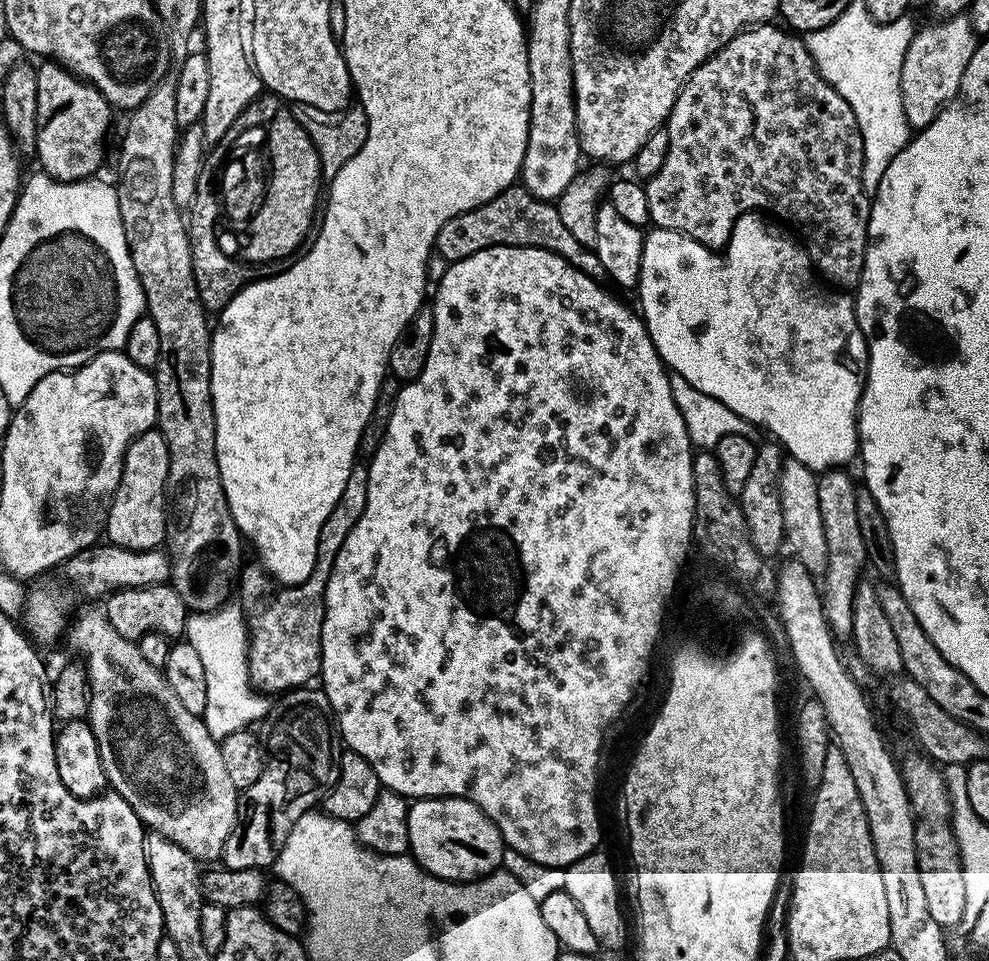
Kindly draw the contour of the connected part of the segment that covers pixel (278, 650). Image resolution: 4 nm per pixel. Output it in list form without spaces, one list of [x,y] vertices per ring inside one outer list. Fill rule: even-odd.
[[[357,462],[352,467],[350,478],[346,482],[346,490],[342,490],[342,498],[338,498],[338,506],[326,518],[326,522],[320,531],[318,542],[318,554],[316,565],[301,584],[280,584],[266,571],[259,562],[245,563],[240,570],[238,581],[238,603],[244,612],[244,618],[248,621],[248,677],[252,680],[252,686],[260,694],[283,694],[294,688],[302,688],[311,685],[320,674],[320,655],[322,654],[322,622],[324,621],[324,591],[330,582],[330,574],[334,562],[338,558],[338,550],[342,550],[342,542],[350,535],[350,530],[358,526],[358,518],[366,510],[366,498],[368,497],[368,464]]]

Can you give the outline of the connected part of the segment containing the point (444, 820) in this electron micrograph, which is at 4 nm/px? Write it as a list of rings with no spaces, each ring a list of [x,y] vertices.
[[[457,796],[417,799],[408,809],[408,829],[412,859],[440,880],[475,882],[503,865],[506,845],[496,823],[469,800]]]

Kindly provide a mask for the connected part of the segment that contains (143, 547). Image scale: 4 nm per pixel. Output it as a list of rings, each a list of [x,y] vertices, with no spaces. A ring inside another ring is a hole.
[[[159,430],[138,434],[128,444],[124,465],[112,504],[108,508],[106,540],[120,548],[145,552],[160,548],[168,539],[170,509],[168,507],[168,471],[170,450]]]

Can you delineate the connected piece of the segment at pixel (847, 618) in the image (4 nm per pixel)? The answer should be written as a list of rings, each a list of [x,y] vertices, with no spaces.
[[[843,467],[830,468],[818,476],[818,507],[822,510],[822,526],[826,533],[826,554],[828,566],[822,574],[822,599],[824,601],[824,617],[833,637],[847,637],[852,631],[854,622],[854,594],[861,582],[860,567],[868,564],[866,542],[862,542],[862,530],[858,526],[858,484],[852,481],[852,476]]]

